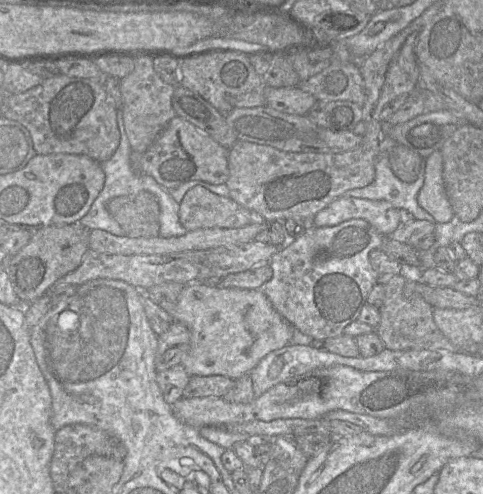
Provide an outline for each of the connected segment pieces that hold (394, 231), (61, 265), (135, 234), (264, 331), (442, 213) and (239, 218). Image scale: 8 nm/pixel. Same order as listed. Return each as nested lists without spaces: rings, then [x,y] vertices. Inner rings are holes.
[[[342,196],[319,211],[311,221],[314,227],[331,227],[351,219],[363,219],[383,236],[397,236],[402,223],[399,210],[384,200]]]
[[[79,223],[53,225],[32,232],[31,239],[4,263],[15,294],[23,303],[41,298],[60,278],[75,270],[89,251],[89,229]]]
[[[148,191],[119,196],[107,203],[112,218],[131,238],[159,236],[160,206],[157,198]]]
[[[194,282],[184,287],[178,297],[176,309],[174,313],[170,315],[173,317],[174,321],[184,324],[190,332],[190,348],[186,357],[181,363],[190,377],[222,375],[232,380],[237,380],[243,375],[249,374],[251,370],[260,362],[260,360],[263,359],[268,353],[288,345],[293,335],[293,326],[291,326],[277,312],[261,289],[219,288],[215,285],[208,284],[207,282]]]
[[[440,150],[427,157],[425,179],[418,193],[417,202],[436,223],[447,223],[454,216],[444,187],[443,158]]]
[[[195,186],[180,202],[179,220],[187,231],[206,228],[241,228],[251,222],[251,211],[231,198]]]

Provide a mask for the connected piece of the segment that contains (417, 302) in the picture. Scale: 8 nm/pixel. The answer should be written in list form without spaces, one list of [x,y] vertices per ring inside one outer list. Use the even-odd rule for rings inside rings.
[[[408,274],[389,276],[381,281],[385,286],[385,297],[380,309],[381,320],[376,333],[386,349],[461,351],[439,330],[433,319],[433,307],[415,291],[416,283],[408,279]]]

